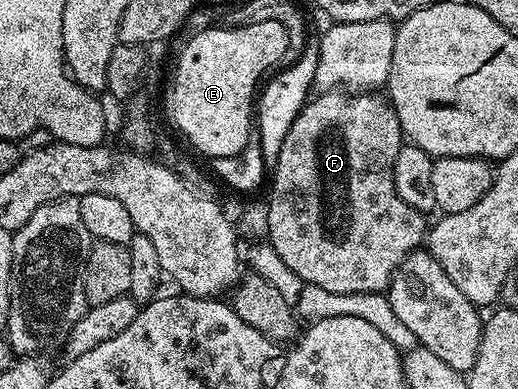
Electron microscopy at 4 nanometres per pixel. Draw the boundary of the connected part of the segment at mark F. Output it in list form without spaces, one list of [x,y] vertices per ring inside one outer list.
[[[339,88],[319,92],[304,106],[297,120],[293,120],[293,128],[289,128],[289,136],[285,136],[285,144],[281,144],[281,156],[273,171],[275,179],[271,182],[271,203],[265,206],[267,217],[265,234],[272,248],[304,284],[325,288],[325,292],[378,294],[386,291],[391,285],[391,277],[395,274],[395,269],[407,256],[424,245],[425,235],[429,229],[428,223],[423,223],[426,222],[424,215],[409,208],[409,204],[405,204],[405,200],[397,196],[397,188],[393,188],[393,160],[397,160],[397,152],[403,145],[405,145],[405,135],[397,120],[397,112],[391,107],[390,101],[379,92],[344,92]]]

